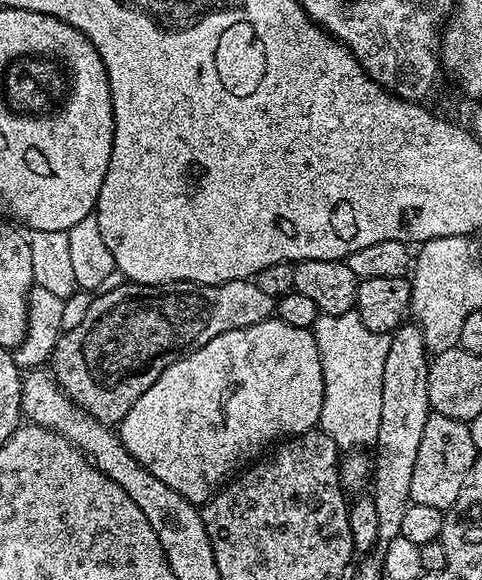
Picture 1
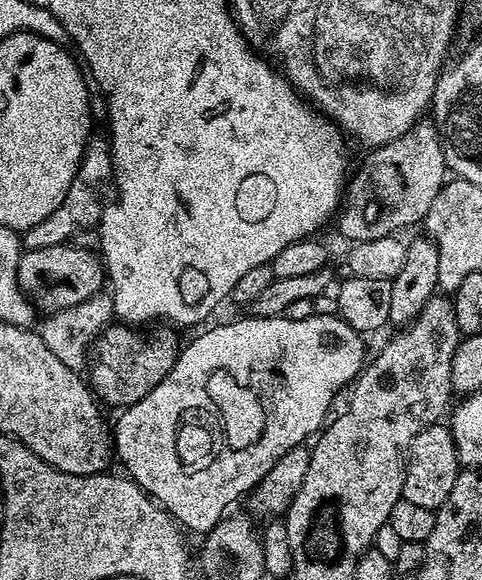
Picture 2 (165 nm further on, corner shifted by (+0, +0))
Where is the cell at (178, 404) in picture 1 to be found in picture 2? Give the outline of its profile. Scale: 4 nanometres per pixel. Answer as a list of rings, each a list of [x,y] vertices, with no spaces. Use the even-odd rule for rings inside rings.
[[[314,314],[310,318],[301,320],[290,320],[287,316],[253,316],[245,315],[245,320],[232,320],[229,324],[220,324],[217,328],[212,328],[209,332],[204,332],[201,336],[196,336],[192,341],[185,343],[180,350],[180,356],[174,362],[170,374],[146,394],[138,402],[134,402],[129,408],[123,409],[120,416],[114,420],[114,456],[117,461],[121,460],[128,469],[127,475],[137,484],[143,492],[148,493],[177,524],[181,529],[189,533],[200,532],[206,534],[214,530],[218,521],[224,519],[228,508],[236,499],[247,497],[253,488],[258,487],[264,475],[269,472],[278,461],[283,458],[292,448],[299,448],[305,442],[311,441],[325,427],[329,419],[328,411],[332,408],[332,399],[336,392],[340,392],[349,387],[360,375],[365,363],[364,340],[361,333],[352,329],[345,320],[341,320],[339,315],[322,316]]]

